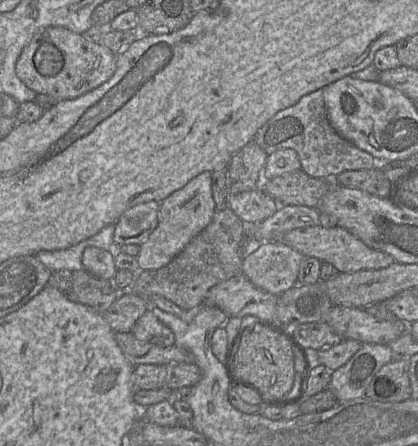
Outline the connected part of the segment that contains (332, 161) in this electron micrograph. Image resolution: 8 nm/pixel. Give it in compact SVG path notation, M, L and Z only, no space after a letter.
M322 89L304 95L296 104L277 112L256 132L253 140L268 155L280 149L295 150L299 156L301 170L314 178L333 179L343 171L371 169L378 164L371 154L342 138L333 129L327 117Z

